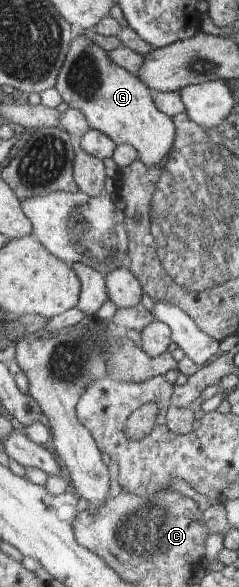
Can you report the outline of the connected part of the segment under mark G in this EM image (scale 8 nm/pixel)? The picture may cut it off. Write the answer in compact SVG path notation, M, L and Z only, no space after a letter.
M75 33L56 89L69 107L82 110L92 129L113 138L118 146L131 144L149 167L159 165L174 149L177 126L155 103L155 92L138 75L111 59L111 54L88 35Z

